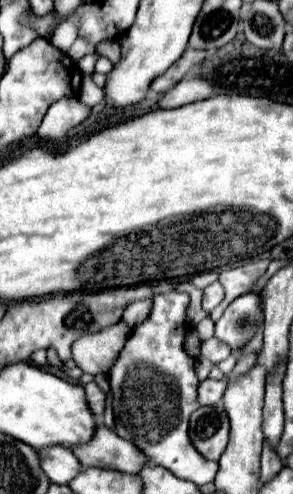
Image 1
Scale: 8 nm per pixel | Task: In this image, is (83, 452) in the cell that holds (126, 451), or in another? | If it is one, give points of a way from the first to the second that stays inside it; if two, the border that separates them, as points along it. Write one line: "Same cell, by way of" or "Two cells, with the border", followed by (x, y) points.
Same cell, by way of (104, 443)

